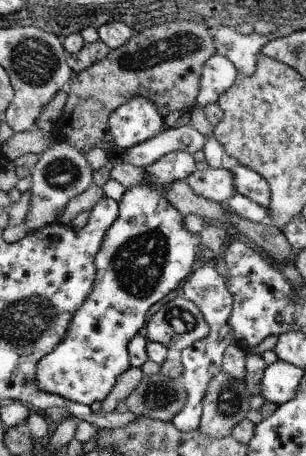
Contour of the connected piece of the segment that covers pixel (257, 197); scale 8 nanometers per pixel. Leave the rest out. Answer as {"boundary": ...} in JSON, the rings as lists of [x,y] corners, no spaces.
{"boundary":[[[228,161],[227,167],[233,172],[235,187],[238,193],[252,199],[252,202],[268,208],[271,203],[271,188],[257,172],[240,165],[235,161]]]}

